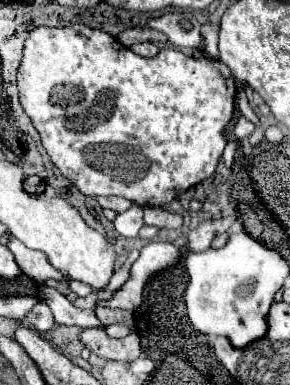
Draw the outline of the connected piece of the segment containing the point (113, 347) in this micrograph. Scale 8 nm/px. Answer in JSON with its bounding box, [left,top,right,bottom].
[78,328,142,362]

